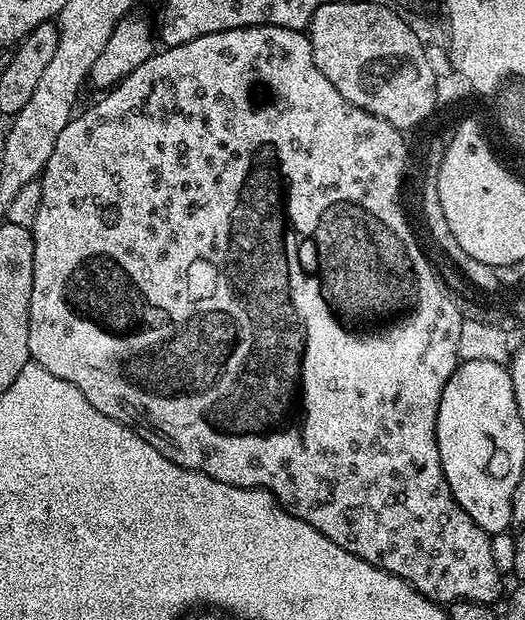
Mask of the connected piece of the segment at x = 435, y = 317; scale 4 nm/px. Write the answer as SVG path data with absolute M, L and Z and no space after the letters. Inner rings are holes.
M247 26L234 28L226 32L214 32L206 36L198 36L198 40L190 40L186 44L157 49L155 54L146 60L146 64L138 64L130 76L126 76L117 86L101 93L100 98L89 110L81 109L69 122L58 140L54 140L54 152L50 152L50 160L46 160L44 173L39 179L42 188L42 204L38 204L38 216L30 228L34 242L33 291L30 292L29 306L29 356L31 361L38 363L46 372L54 372L62 380L74 384L102 412L111 418L117 418L134 431L146 444L158 448L162 456L166 456L174 464L187 470L197 470L222 484L241 486L251 490L268 490L298 520L318 528L322 536L334 540L338 548L346 548L354 556L366 560L371 566L382 568L399 578L405 578L424 598L441 604L451 604L458 600L474 600L496 604L500 598L500 570L496 567L496 554L492 551L493 539L485 530L478 528L466 512L454 500L442 472L442 460L438 456L438 440L436 439L436 421L438 420L438 404L442 400L442 388L446 388L446 380L456 371L460 362L458 352L458 336L462 333L464 318L456 307L456 302L444 291L442 283L436 279L432 266L426 255L420 251L412 230L408 227L408 218L400 207L400 177L404 174L404 165L408 162L408 146L404 143L405 135L394 129L386 120L350 104L326 76L314 64L314 52L307 33L282 28L281 26Z

